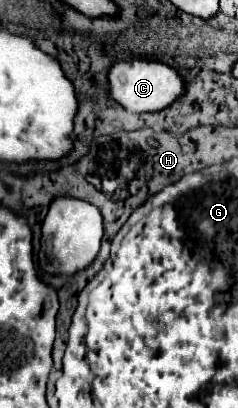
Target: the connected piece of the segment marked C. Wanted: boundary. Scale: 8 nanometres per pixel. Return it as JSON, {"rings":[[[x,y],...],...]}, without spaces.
{"rings":[[[134,59],[134,61],[118,61],[110,73],[110,93],[112,97],[130,111],[160,111],[164,107],[168,107],[170,103],[174,103],[182,93],[184,93],[184,83],[180,79],[180,75],[164,65],[164,63],[154,63],[154,61],[142,61],[142,59]]]}

